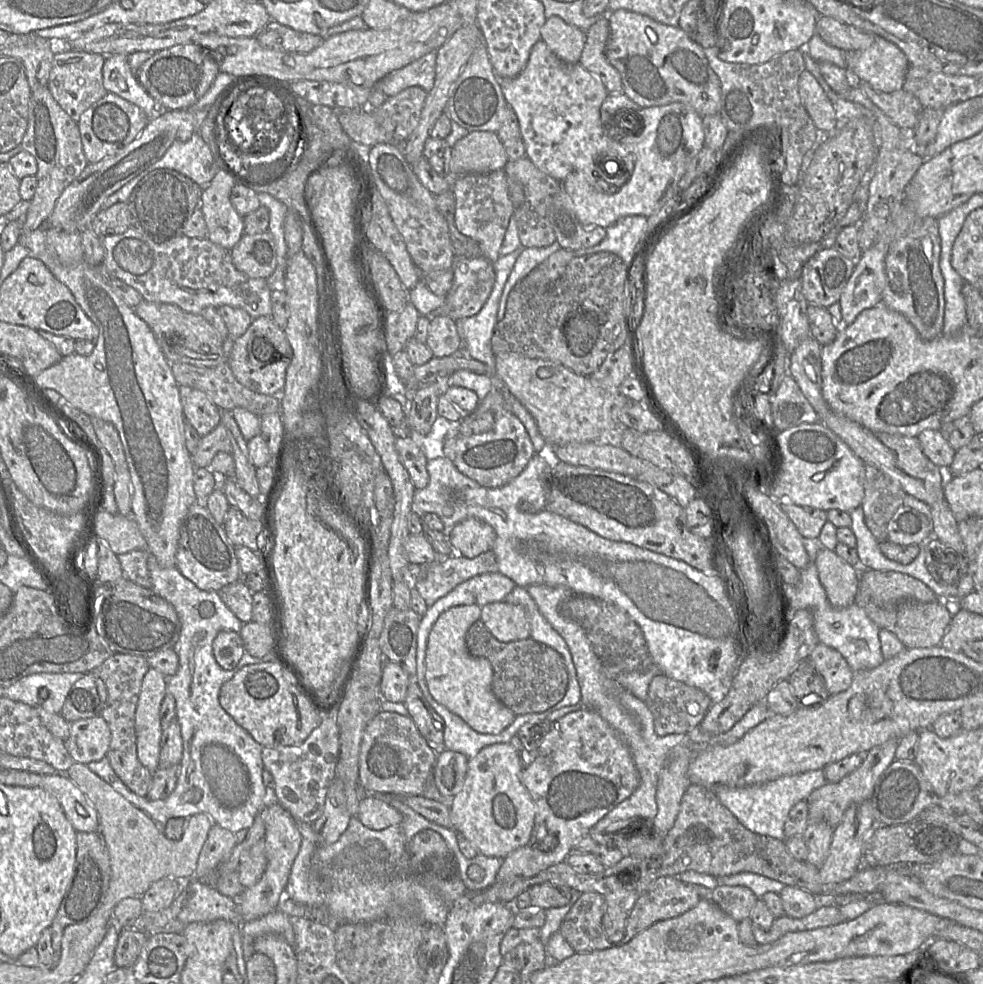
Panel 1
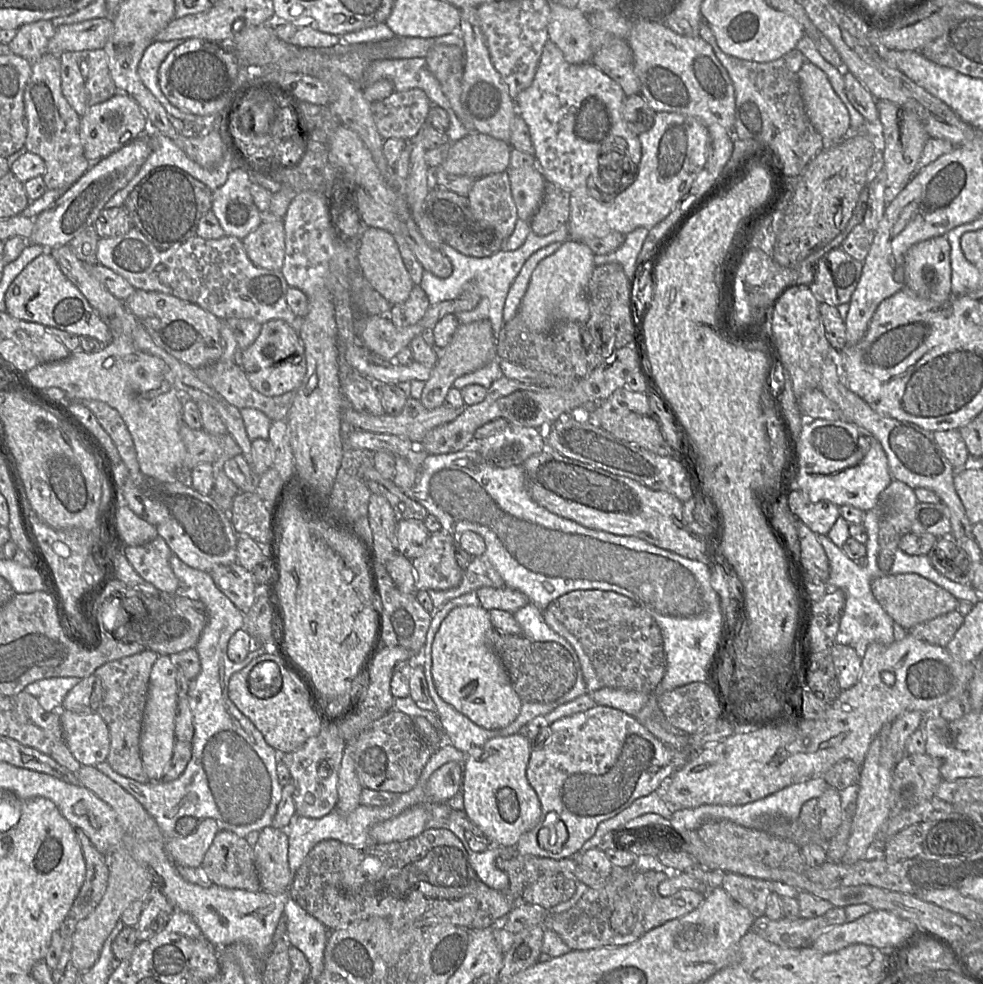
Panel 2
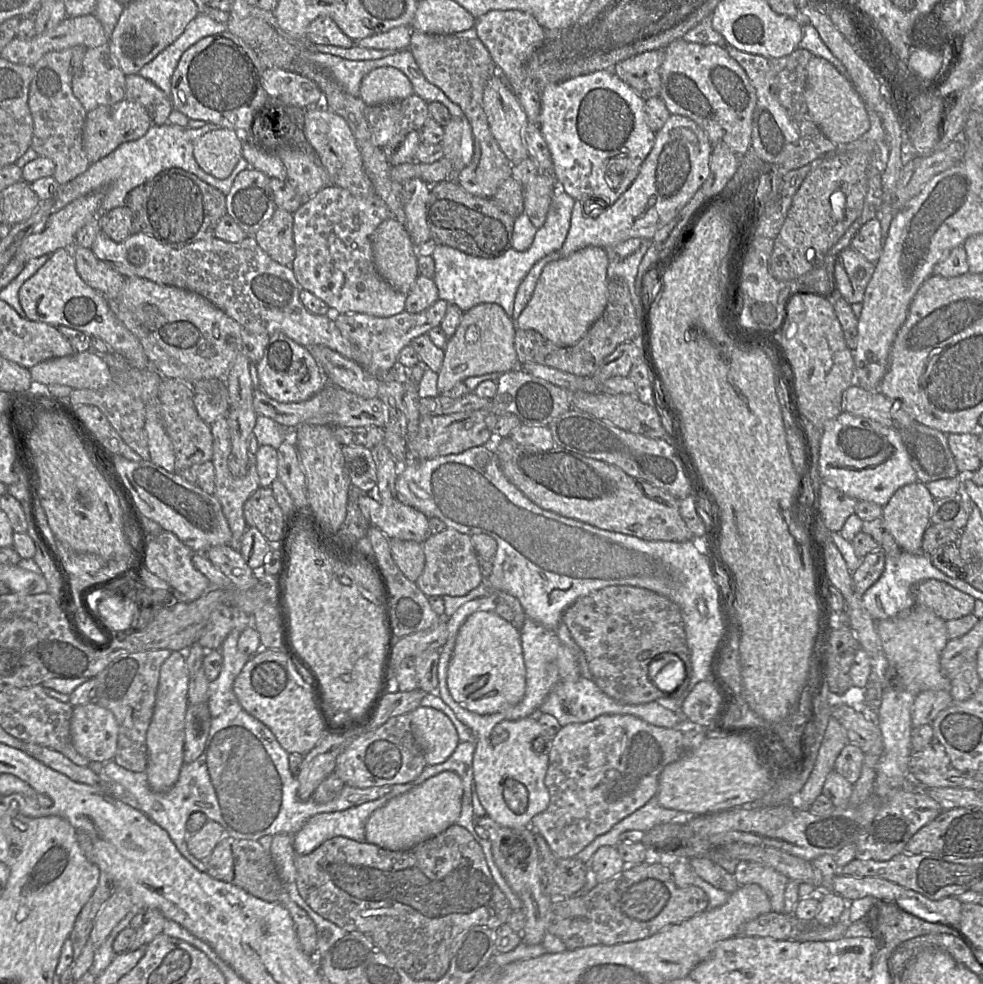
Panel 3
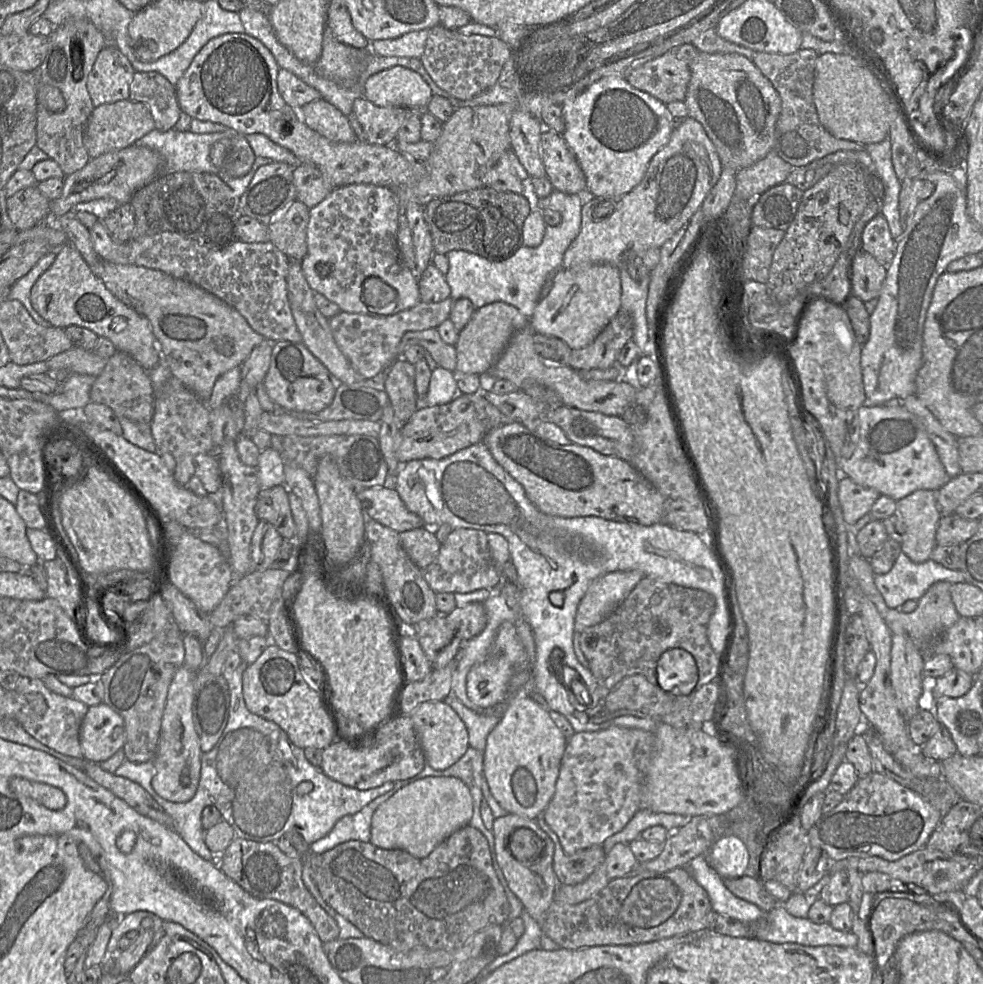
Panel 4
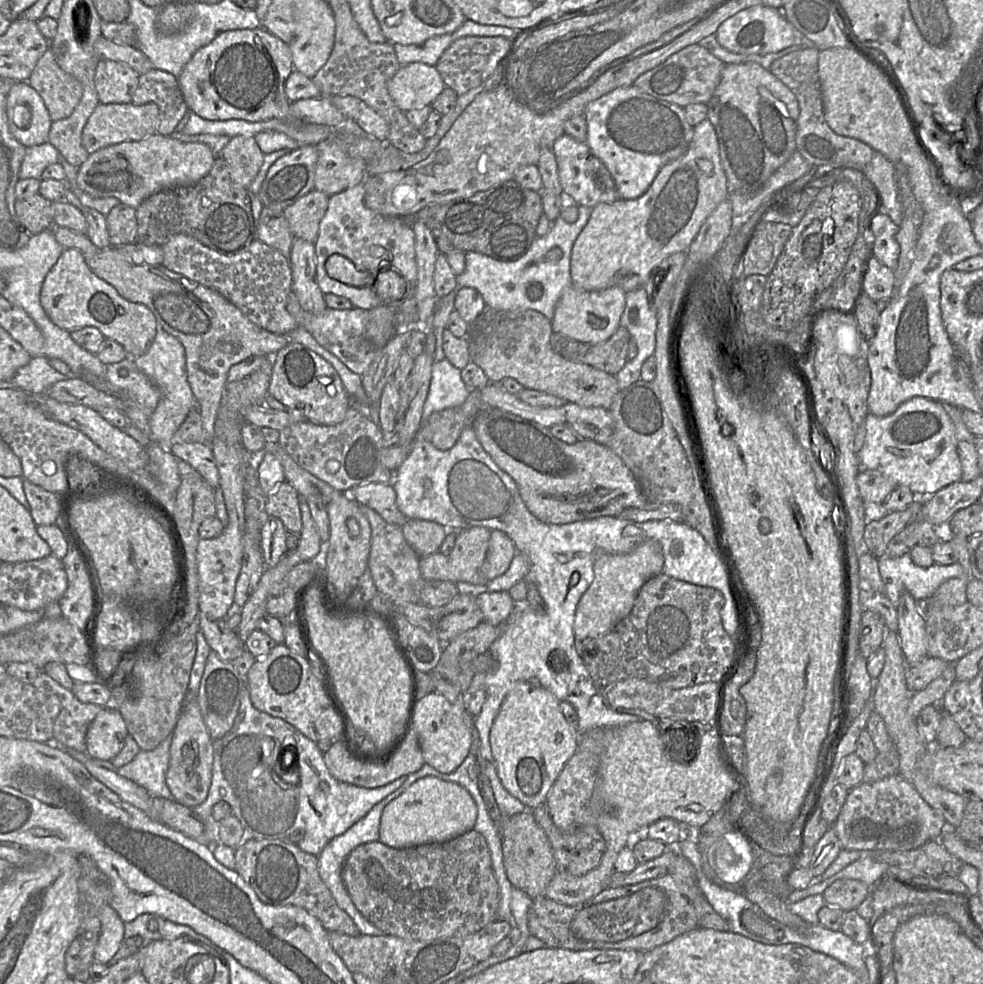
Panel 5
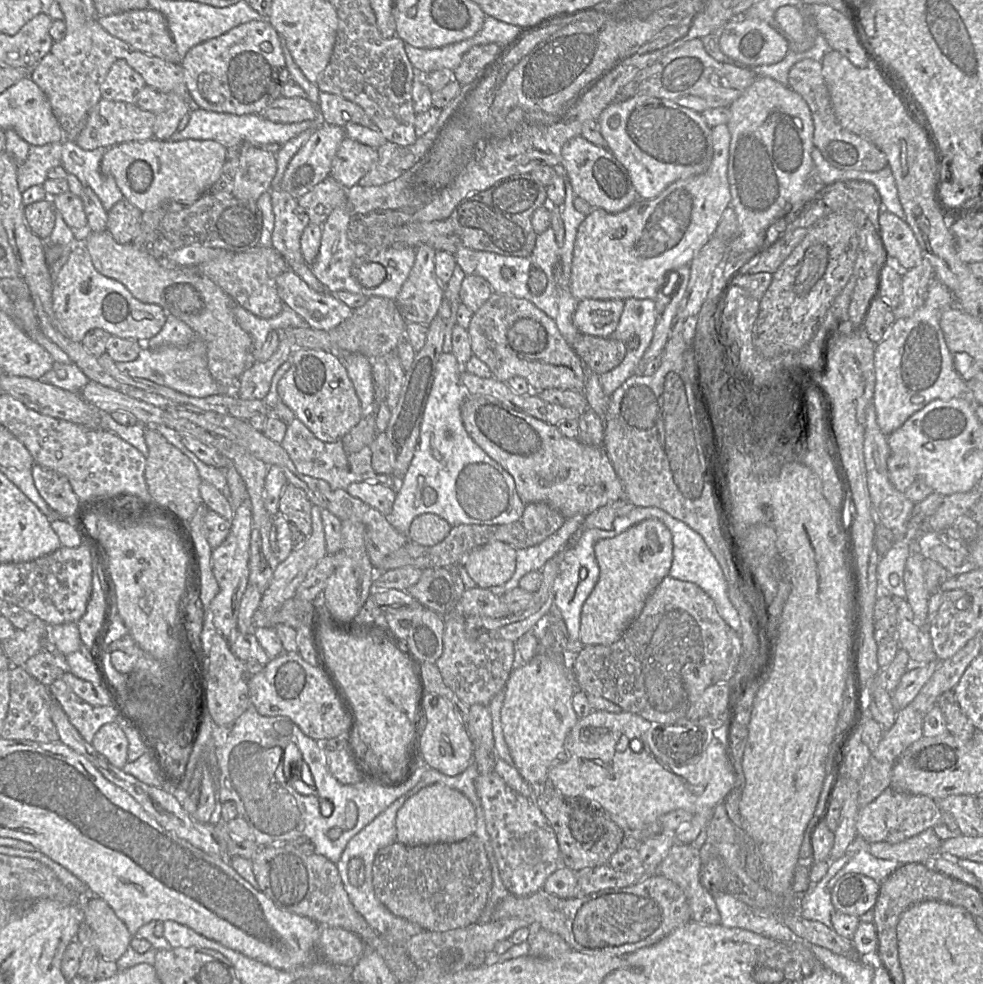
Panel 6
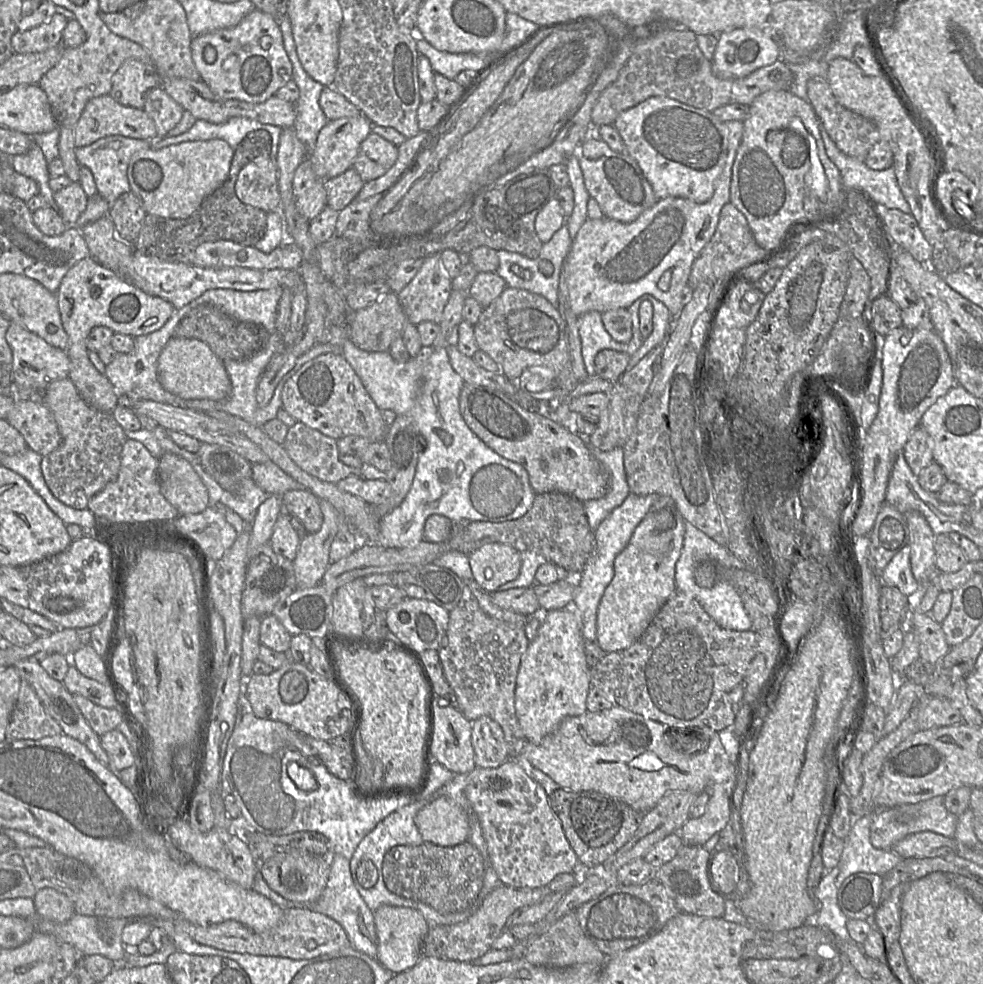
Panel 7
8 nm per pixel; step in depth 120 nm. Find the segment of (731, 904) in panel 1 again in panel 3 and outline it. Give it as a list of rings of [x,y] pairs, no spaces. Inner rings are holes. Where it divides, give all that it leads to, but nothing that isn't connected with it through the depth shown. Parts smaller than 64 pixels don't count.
[[[740,861],[733,871],[740,886],[757,884],[767,893],[771,902],[771,912],[782,913],[784,891],[790,881],[772,867],[751,861]]]

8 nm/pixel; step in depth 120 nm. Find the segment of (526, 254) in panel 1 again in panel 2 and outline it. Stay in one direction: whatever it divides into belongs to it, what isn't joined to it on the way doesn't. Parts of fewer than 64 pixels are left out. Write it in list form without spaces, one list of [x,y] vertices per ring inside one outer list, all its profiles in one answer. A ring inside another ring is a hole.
[[[552,243],[532,254],[522,266],[520,272],[512,282],[508,291],[504,309],[503,319],[504,322],[510,321],[519,311],[520,303],[527,291],[531,276],[537,265],[548,256],[554,254],[562,243]]]

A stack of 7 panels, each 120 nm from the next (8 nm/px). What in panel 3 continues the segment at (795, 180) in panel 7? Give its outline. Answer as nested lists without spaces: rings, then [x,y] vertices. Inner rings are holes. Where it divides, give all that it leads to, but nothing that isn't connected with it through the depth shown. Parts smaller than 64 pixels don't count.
[[[677,39],[664,49],[659,73],[659,98],[671,115],[677,114],[693,120],[705,131],[712,145],[725,143],[740,157],[748,152],[756,92],[744,69],[723,47]]]

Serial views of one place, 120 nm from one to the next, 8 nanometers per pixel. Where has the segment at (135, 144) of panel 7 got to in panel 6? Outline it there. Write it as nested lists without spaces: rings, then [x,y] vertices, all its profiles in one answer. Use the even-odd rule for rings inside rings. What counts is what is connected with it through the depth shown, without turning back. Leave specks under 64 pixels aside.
[[[65,140],[62,144],[61,165],[68,174],[75,175],[83,186],[90,187],[108,212],[124,197],[115,179],[101,170],[101,160],[106,150],[107,147],[84,150],[75,142]]]

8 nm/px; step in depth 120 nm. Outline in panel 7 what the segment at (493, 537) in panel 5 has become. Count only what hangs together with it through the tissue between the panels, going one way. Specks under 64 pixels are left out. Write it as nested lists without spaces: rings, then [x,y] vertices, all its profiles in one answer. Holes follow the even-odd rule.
[[[500,542],[487,543],[473,551],[469,563],[474,580],[489,593],[515,580],[521,569],[520,552]]]

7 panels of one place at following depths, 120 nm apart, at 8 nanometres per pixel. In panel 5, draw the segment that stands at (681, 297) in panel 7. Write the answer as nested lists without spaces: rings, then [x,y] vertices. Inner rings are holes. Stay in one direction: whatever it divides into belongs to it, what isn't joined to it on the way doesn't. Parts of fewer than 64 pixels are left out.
[[[705,119],[694,126],[693,138],[686,153],[665,164],[642,196],[600,203],[591,209],[589,220],[575,240],[571,252],[572,286],[583,291],[600,291],[616,286],[625,293],[643,288],[653,270],[665,259],[687,251],[709,215],[727,198],[728,183],[720,159],[717,135],[711,122]]]

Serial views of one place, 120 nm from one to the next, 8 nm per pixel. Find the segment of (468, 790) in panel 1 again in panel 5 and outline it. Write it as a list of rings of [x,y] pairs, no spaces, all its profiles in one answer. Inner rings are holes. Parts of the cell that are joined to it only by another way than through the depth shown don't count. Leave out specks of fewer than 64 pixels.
[[[518,682],[506,695],[489,735],[493,763],[503,787],[528,810],[546,805],[553,783],[577,750],[578,740],[578,731],[565,720],[560,701],[529,682]]]

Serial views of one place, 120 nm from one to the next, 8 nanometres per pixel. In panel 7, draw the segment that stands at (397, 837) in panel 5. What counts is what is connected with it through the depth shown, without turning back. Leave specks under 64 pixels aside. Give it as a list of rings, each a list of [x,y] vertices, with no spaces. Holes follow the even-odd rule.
[[[449,797],[432,798],[416,815],[424,843],[455,846],[468,841],[470,825],[465,810]]]

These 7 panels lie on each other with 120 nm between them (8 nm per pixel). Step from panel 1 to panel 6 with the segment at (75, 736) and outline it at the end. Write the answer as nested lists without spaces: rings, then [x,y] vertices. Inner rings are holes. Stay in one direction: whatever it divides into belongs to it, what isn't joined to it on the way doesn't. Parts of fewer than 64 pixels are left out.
[[[119,721],[101,726],[92,741],[95,750],[104,756],[113,766],[122,768],[127,761],[128,740]]]

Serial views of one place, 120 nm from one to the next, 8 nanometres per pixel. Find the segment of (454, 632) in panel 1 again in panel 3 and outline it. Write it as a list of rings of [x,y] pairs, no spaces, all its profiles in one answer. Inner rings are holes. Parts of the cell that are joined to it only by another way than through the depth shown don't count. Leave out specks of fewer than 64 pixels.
[[[478,611],[468,616],[455,636],[455,645],[447,670],[447,687],[453,700],[470,712],[474,712],[477,714],[495,713],[500,710],[506,709],[507,707],[514,706],[522,699],[525,692],[525,679],[526,671],[520,643],[519,627],[513,622],[508,622],[502,619],[494,611]]]

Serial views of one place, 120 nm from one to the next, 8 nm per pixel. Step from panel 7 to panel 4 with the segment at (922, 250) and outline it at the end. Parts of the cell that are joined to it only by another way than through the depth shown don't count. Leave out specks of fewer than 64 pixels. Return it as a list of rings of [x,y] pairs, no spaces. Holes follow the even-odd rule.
[[[879,213],[865,226],[861,235],[861,250],[872,255],[879,263],[888,265],[897,248],[897,241],[891,235],[888,222]]]

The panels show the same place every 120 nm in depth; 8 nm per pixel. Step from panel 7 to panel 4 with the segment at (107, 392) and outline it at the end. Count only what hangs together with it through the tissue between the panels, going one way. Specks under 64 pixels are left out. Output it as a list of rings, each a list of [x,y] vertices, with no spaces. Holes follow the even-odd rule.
[[[73,245],[54,250],[55,261],[31,289],[30,300],[36,312],[53,327],[87,328],[110,340],[118,352],[131,356],[145,371],[153,369],[161,361],[161,353],[147,317],[116,298]]]

